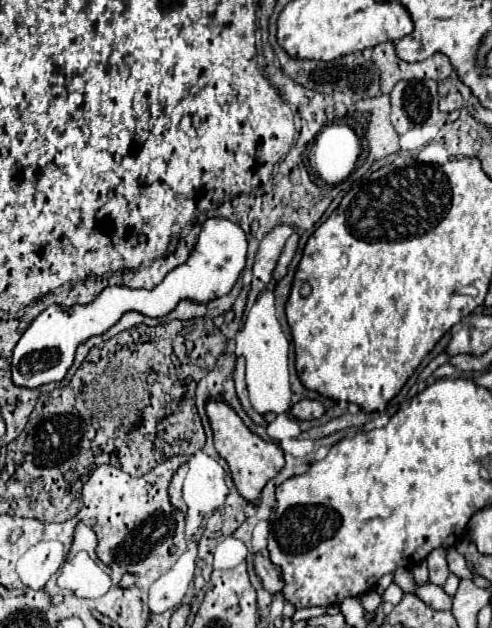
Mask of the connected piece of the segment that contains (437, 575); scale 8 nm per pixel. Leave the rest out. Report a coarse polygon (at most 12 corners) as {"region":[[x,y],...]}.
{"region":[[445,549],[429,553],[429,581],[443,587],[449,575]]}

